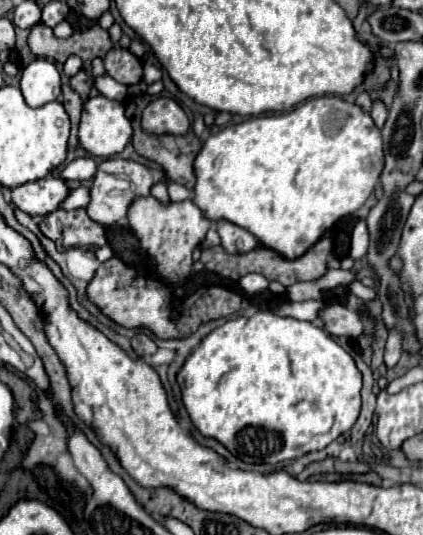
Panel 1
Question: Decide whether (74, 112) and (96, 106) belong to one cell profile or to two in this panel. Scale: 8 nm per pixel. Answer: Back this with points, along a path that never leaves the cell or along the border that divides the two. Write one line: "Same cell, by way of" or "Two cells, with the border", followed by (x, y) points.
Two cells, with the border (79, 145), (78, 126), (82, 115), (84, 102)

